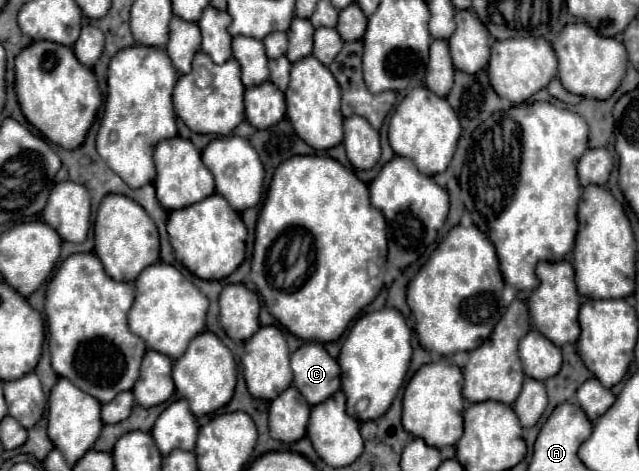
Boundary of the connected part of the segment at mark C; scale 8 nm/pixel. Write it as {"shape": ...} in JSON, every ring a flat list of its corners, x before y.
{"shape":[[305,342,293,352,291,368,295,374,293,384,311,406,325,402,325,398,341,388,337,360,333,360,319,342]]}

